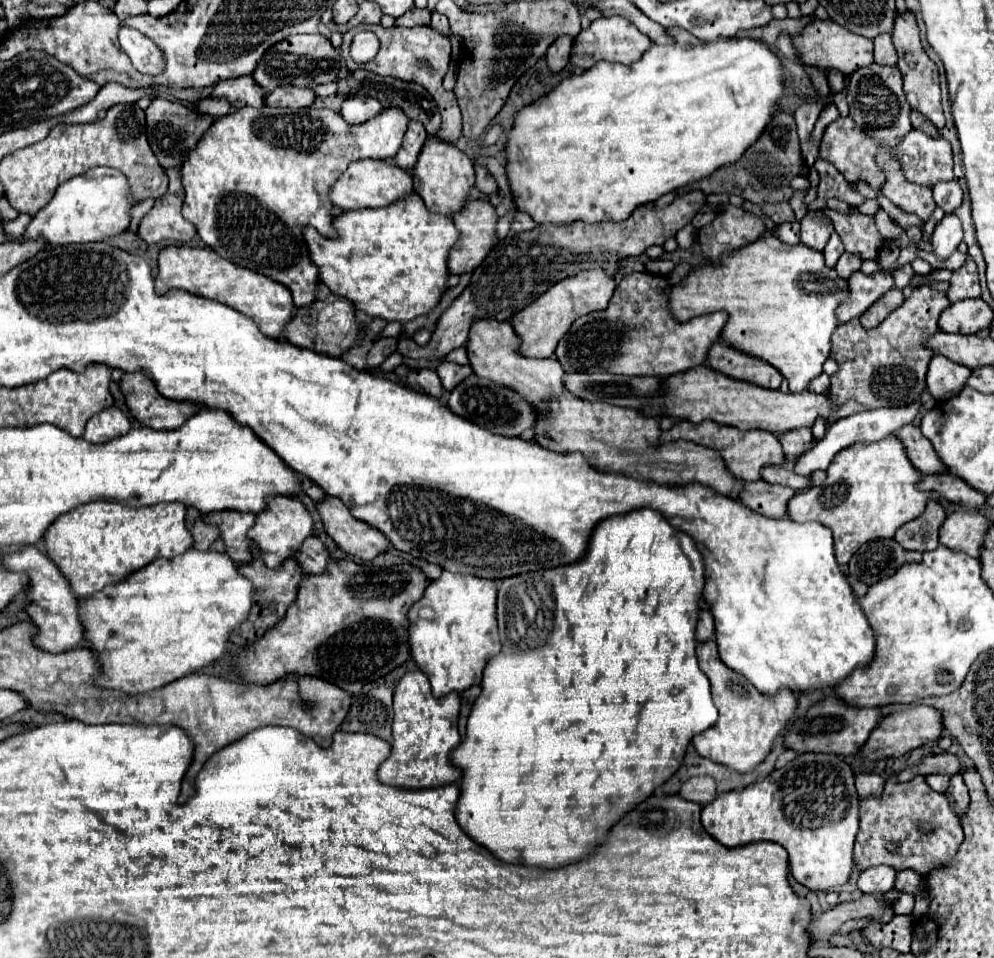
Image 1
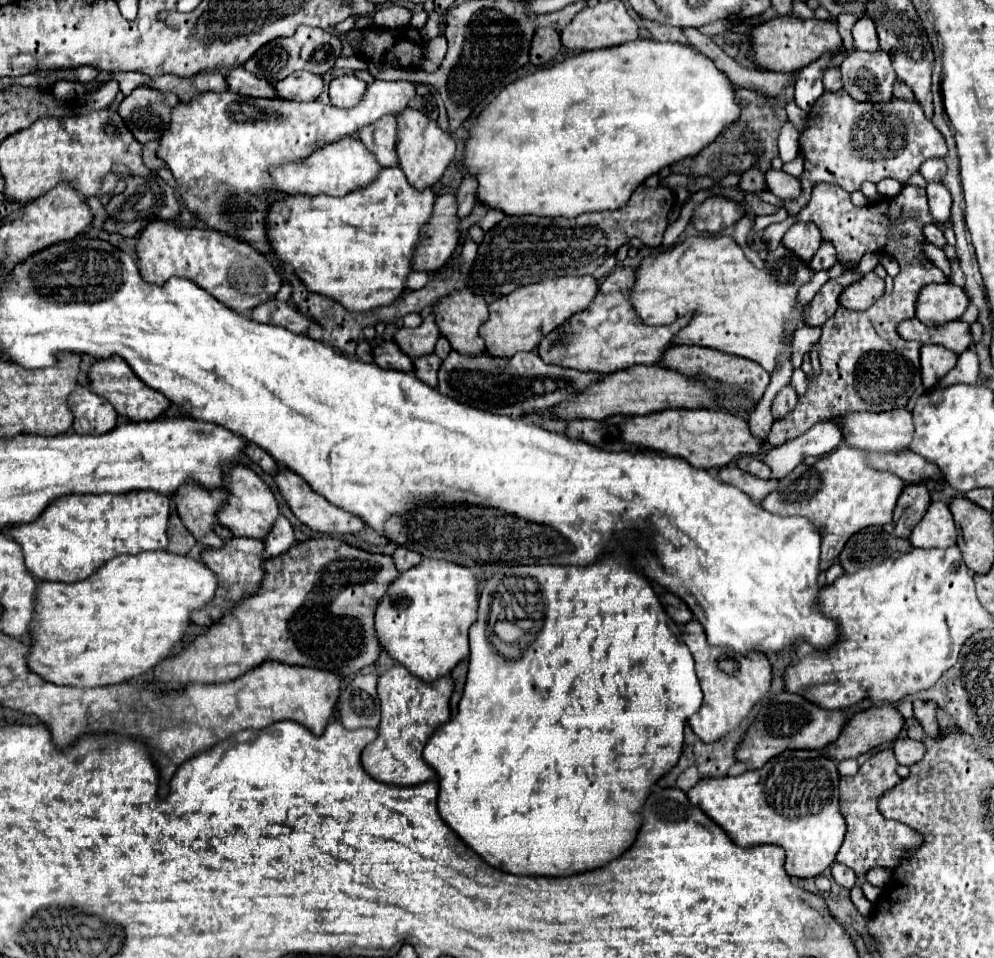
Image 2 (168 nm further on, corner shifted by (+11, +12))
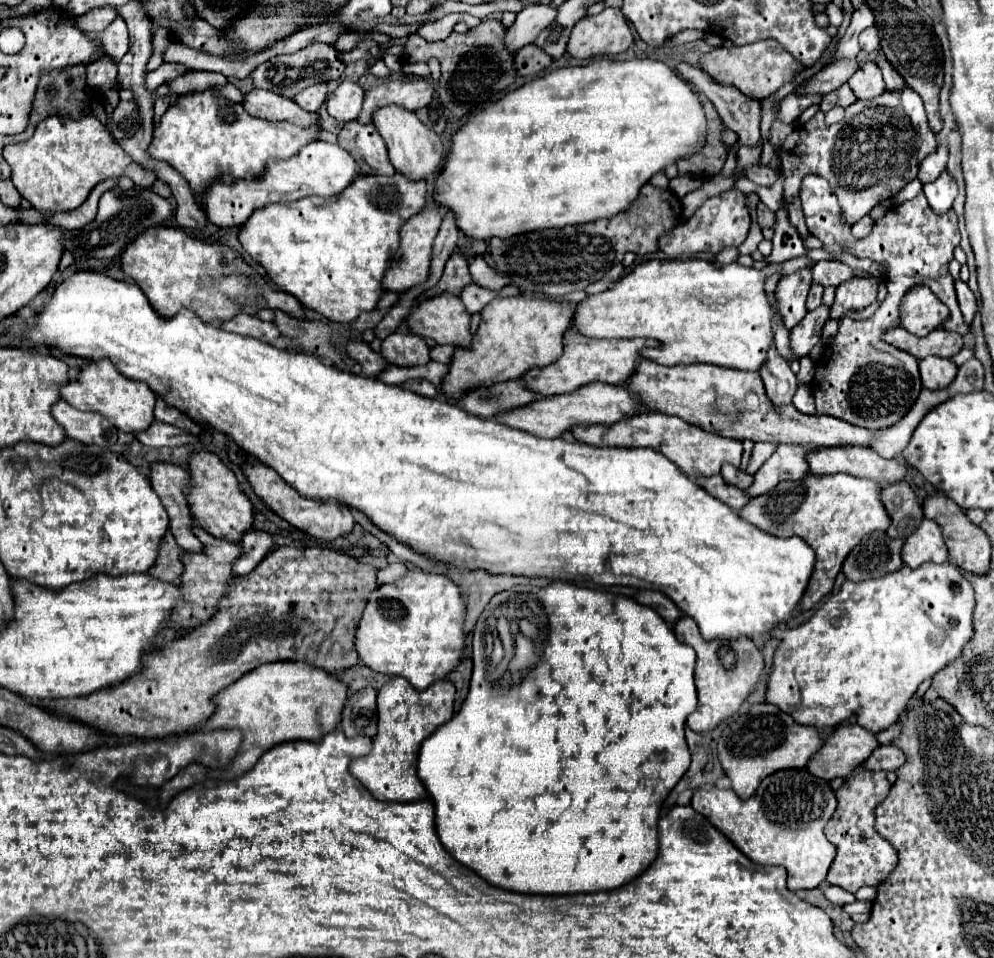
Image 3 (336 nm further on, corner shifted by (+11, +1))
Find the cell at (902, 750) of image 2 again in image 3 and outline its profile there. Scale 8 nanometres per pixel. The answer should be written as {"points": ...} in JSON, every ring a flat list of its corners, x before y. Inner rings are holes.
{"points":[[888,745,888,747,878,747,868,761,864,763,866,769,884,769,884,771,898,771,906,763,906,755,900,747]]}

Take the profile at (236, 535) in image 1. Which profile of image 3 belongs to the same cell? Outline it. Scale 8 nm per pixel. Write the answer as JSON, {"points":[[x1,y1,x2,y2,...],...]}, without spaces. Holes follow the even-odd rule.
{"points":[[156,463,152,465,150,481,156,495,160,497,162,505,168,511,168,517,172,521,172,535,176,537,176,543,180,543,184,551,200,553,204,545,192,533,194,519,190,513,190,505,186,503,188,501,186,491,190,489,188,471,172,463]]}

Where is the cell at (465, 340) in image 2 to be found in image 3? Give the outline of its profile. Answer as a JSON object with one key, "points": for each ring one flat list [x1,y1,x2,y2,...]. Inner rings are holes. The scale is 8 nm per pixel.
{"points":[[440,295,422,301,420,307,408,317,408,327,420,337,434,339,438,345,468,347,472,343,470,333,472,315,456,295]]}

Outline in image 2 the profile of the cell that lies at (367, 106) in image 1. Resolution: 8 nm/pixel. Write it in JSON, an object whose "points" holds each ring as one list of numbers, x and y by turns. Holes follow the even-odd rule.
{"points":[[344,74,330,82,330,100,338,108,356,106,364,96,364,92,366,92,366,82,362,82,354,74]]}

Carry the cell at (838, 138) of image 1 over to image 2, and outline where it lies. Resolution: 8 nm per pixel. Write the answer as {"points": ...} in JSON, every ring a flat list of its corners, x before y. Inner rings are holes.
{"points":[[840,90,824,92,808,112,806,128,800,134,800,152,804,154,804,172,798,178,802,192,784,202,790,216,796,216,808,204,814,182,832,182,846,192,860,190,864,182,878,184,884,178,894,178,904,184,920,170,922,162,946,156,946,140,924,116,916,100,856,102,846,90]]}

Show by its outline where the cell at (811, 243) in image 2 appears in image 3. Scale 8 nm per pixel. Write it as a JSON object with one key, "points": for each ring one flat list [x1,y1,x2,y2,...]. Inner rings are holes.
{"points":[[802,267,790,275,784,275,778,281,776,297,780,297,780,313,782,321,788,329,792,329,796,323,802,321,802,317,808,313,806,309,806,297,812,283,812,267]]}

